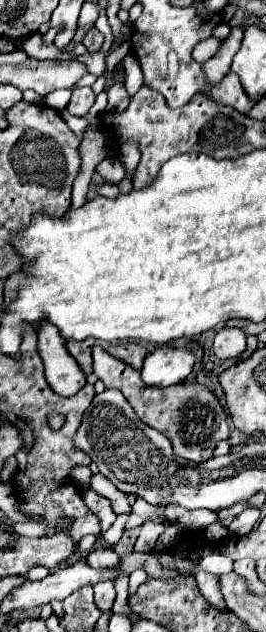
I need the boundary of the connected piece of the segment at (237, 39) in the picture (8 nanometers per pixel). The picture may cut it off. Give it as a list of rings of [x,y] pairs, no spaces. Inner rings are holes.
[[[233,27],[233,33],[229,39],[223,41],[221,49],[217,51],[215,57],[211,57],[203,67],[207,73],[209,83],[217,83],[225,77],[225,73],[231,67],[231,59],[237,53],[237,47],[241,47],[241,39],[243,39],[243,29],[241,27]]]

